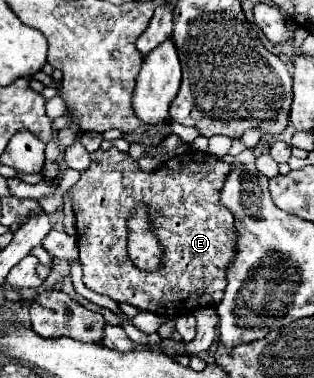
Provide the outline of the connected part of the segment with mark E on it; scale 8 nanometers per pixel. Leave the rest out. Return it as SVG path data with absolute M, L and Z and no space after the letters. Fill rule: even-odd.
M113 146L107 150L99 148L91 154L91 164L87 170L81 172L79 182L69 188L69 198L75 212L79 258L83 264L83 284L89 290L105 294L119 304L125 302L137 306L139 310L149 310L161 316L179 316L193 312L193 308L217 306L221 302L227 284L227 270L237 254L235 220L231 212L219 202L221 184L225 182L225 176L229 174L231 166L199 150L173 156L161 166L163 168L157 168L153 172L141 172L137 160L133 160L129 154L123 154ZM139 204L149 206L151 230L163 246L163 262L157 272L139 270L127 252L127 222L135 214ZM155 220L161 220L161 226L157 226Z

